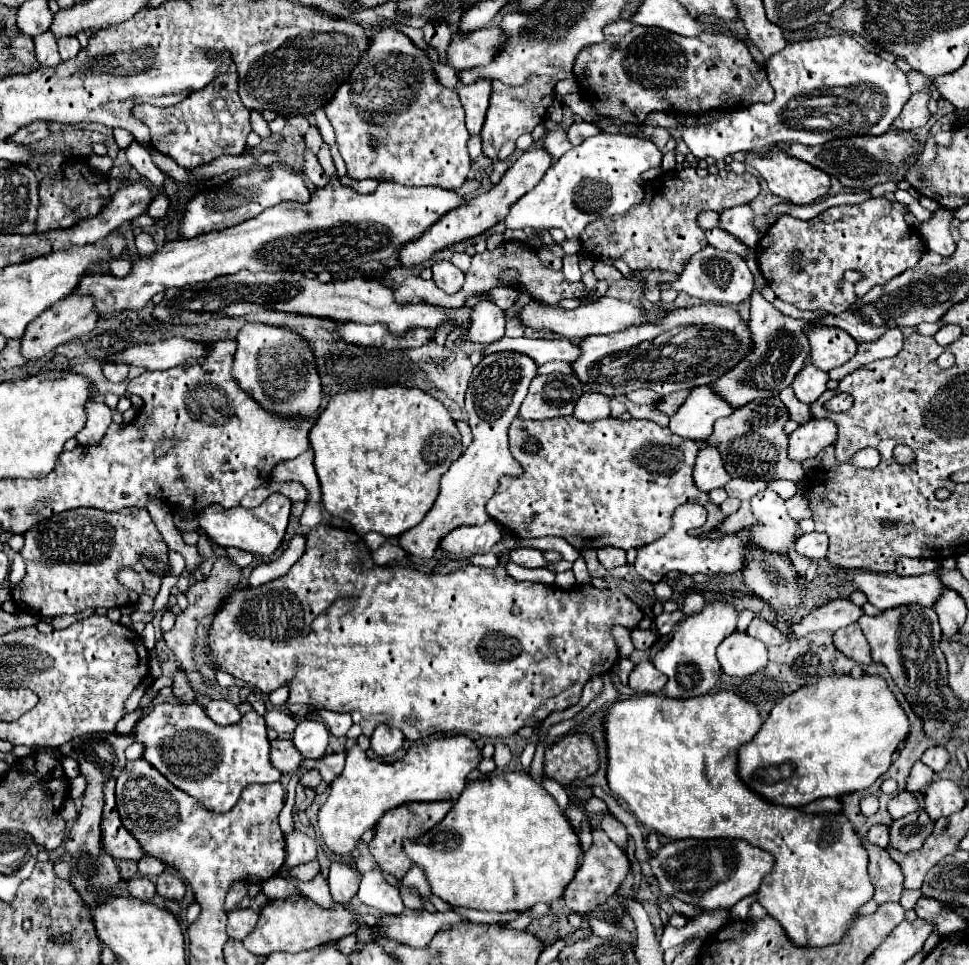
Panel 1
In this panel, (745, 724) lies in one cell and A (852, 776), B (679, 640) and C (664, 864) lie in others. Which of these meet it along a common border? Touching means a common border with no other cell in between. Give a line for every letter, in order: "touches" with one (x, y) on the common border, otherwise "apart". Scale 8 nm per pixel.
A: touches (745, 784)
B: touches (686, 697)
C: touches (735, 838)

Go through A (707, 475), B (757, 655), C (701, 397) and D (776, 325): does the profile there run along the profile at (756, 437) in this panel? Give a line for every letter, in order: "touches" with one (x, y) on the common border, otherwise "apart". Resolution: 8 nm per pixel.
A: touches (720, 457)
B: apart
C: touches (713, 425)
D: touches (754, 400)

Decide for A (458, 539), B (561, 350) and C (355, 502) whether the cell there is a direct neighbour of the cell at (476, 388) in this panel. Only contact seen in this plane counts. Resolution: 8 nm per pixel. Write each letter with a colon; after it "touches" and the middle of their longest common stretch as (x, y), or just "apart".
A: touches (456, 528)
B: touches (514, 351)
C: touches (437, 495)

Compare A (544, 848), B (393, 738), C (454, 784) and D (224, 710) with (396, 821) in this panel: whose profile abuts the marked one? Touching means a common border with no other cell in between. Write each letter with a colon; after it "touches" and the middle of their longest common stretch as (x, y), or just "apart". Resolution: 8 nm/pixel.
A: touches (423, 834)
B: apart
C: touches (411, 802)
D: apart

